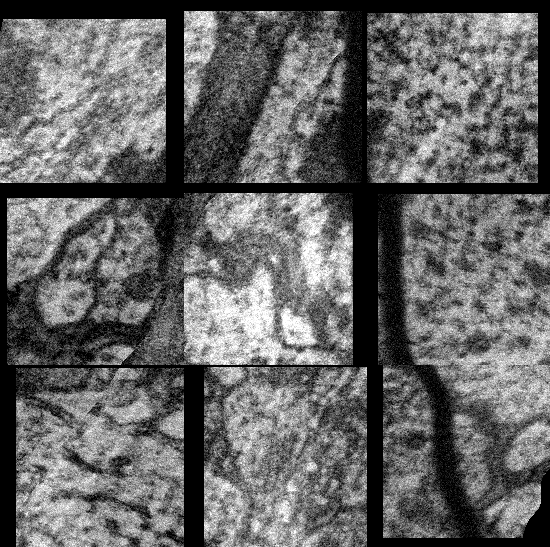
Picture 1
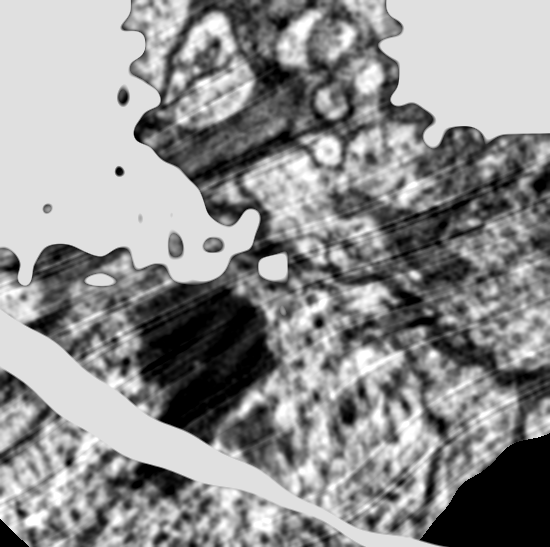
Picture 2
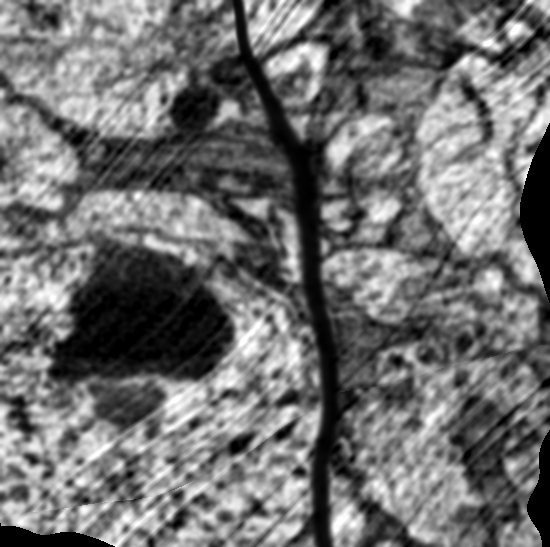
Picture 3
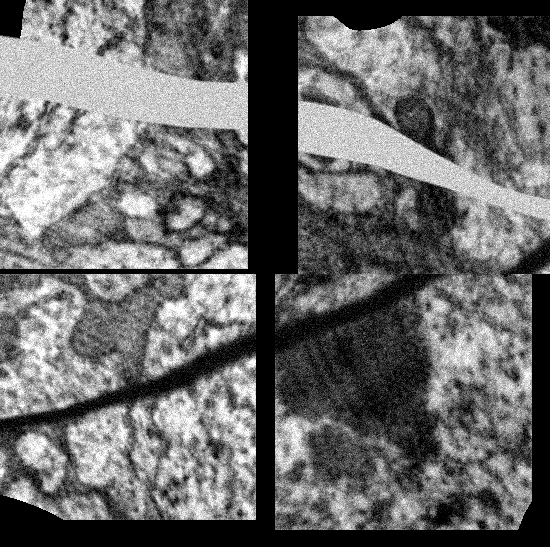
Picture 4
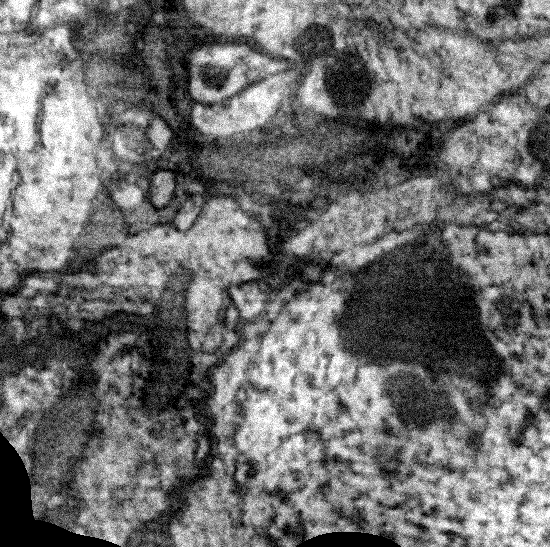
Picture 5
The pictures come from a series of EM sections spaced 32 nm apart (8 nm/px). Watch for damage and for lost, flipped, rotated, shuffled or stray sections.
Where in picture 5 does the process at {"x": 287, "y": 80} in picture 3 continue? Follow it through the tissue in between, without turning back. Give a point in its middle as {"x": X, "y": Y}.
{"x": 217, "y": 74}

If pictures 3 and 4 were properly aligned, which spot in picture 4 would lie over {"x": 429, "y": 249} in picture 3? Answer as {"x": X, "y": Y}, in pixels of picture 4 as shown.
{"x": 68, "y": 238}

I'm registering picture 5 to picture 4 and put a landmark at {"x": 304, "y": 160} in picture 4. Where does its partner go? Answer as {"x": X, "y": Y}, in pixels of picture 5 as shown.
{"x": 198, "y": 93}

